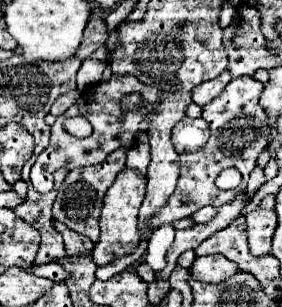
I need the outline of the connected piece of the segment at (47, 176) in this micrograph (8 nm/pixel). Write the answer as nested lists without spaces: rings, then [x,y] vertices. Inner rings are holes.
[[[111,77],[109,81],[101,81],[89,89],[83,91],[81,99],[71,105],[63,115],[57,117],[55,125],[51,127],[51,143],[49,147],[37,157],[35,165],[31,167],[31,185],[37,193],[49,193],[53,189],[53,171],[55,169],[77,169],[77,167],[87,167],[87,165],[97,165],[101,161],[105,161],[105,157],[109,153],[113,153],[115,149],[123,149],[123,147],[131,147],[135,141],[137,141],[137,135],[139,133],[147,133],[149,127],[151,127],[151,119],[149,115],[155,113],[157,109],[157,103],[161,99],[161,95],[165,93],[173,93],[173,87],[167,87],[167,89],[159,89],[157,85],[141,85],[141,81],[137,77]],[[131,91],[139,91],[145,99],[145,109],[139,109],[139,111],[123,111],[119,107],[119,99],[125,95],[125,93],[131,93]],[[69,117],[85,117],[91,125],[93,125],[93,133],[85,139],[77,139],[73,137],[71,133],[65,131],[63,127],[63,121],[69,119]]]

